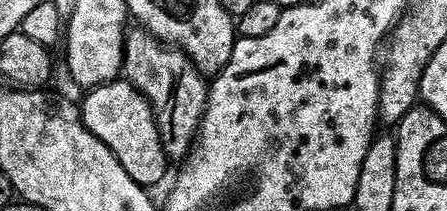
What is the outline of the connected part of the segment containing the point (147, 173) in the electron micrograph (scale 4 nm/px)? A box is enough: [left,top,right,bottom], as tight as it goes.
[82,80,170,188]

